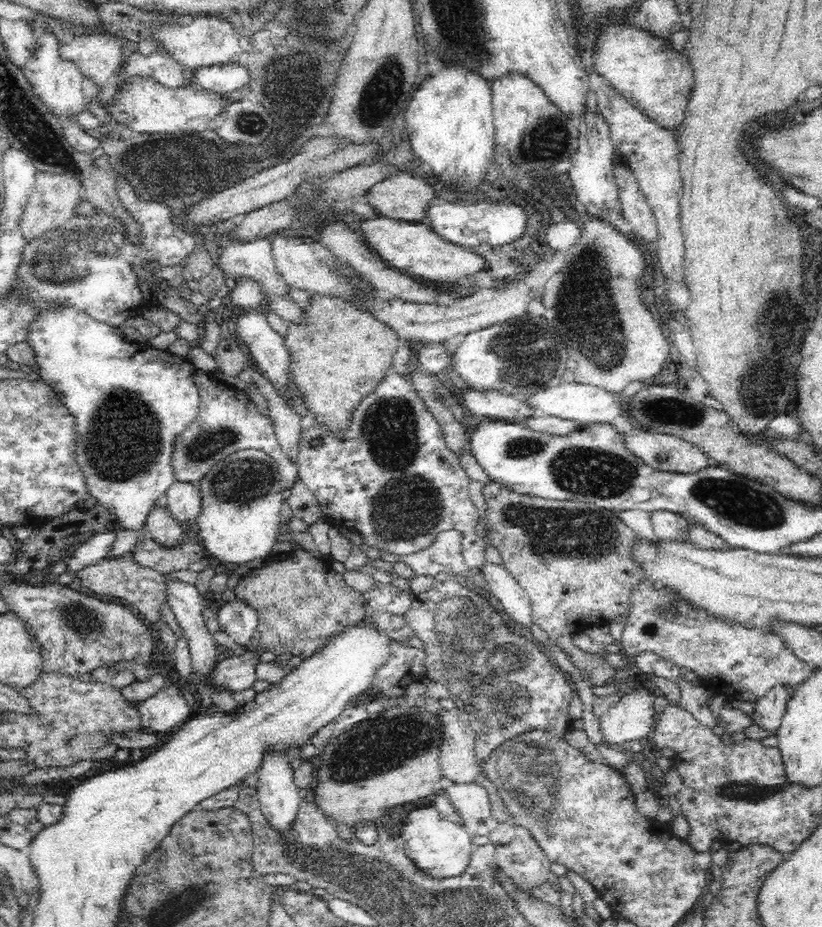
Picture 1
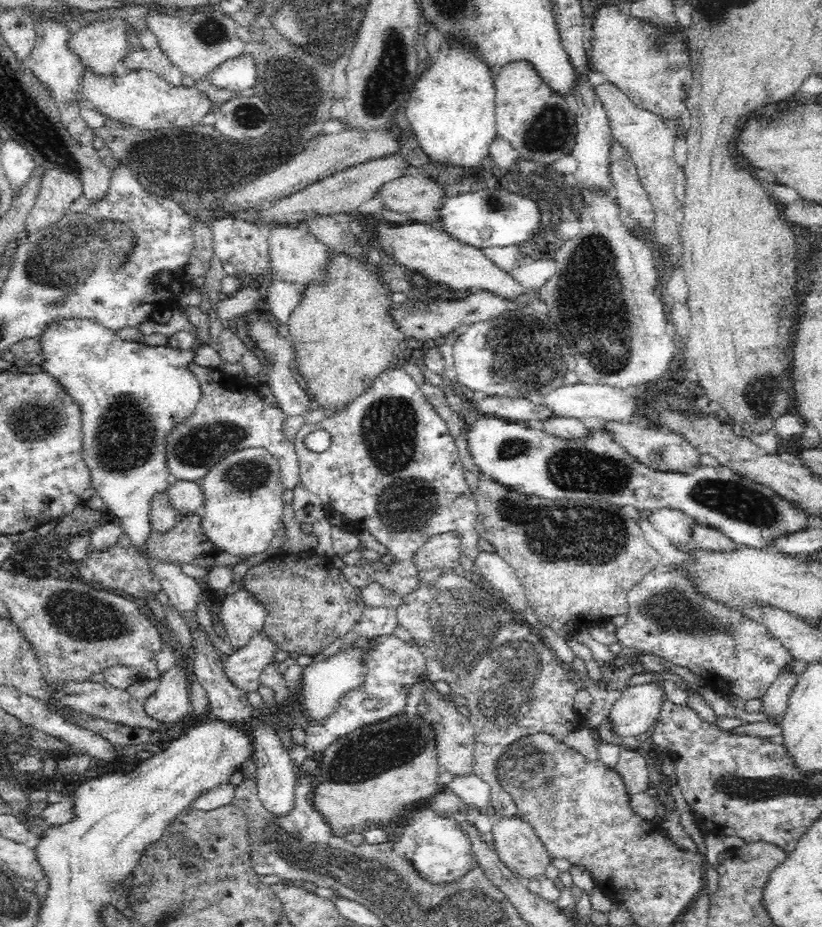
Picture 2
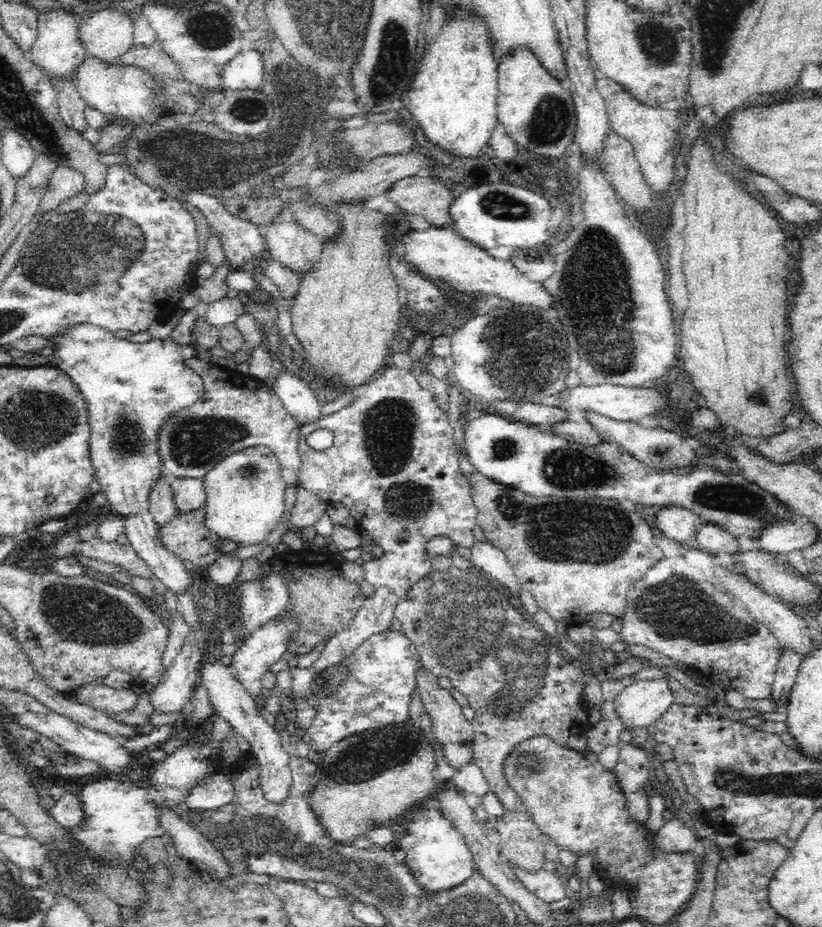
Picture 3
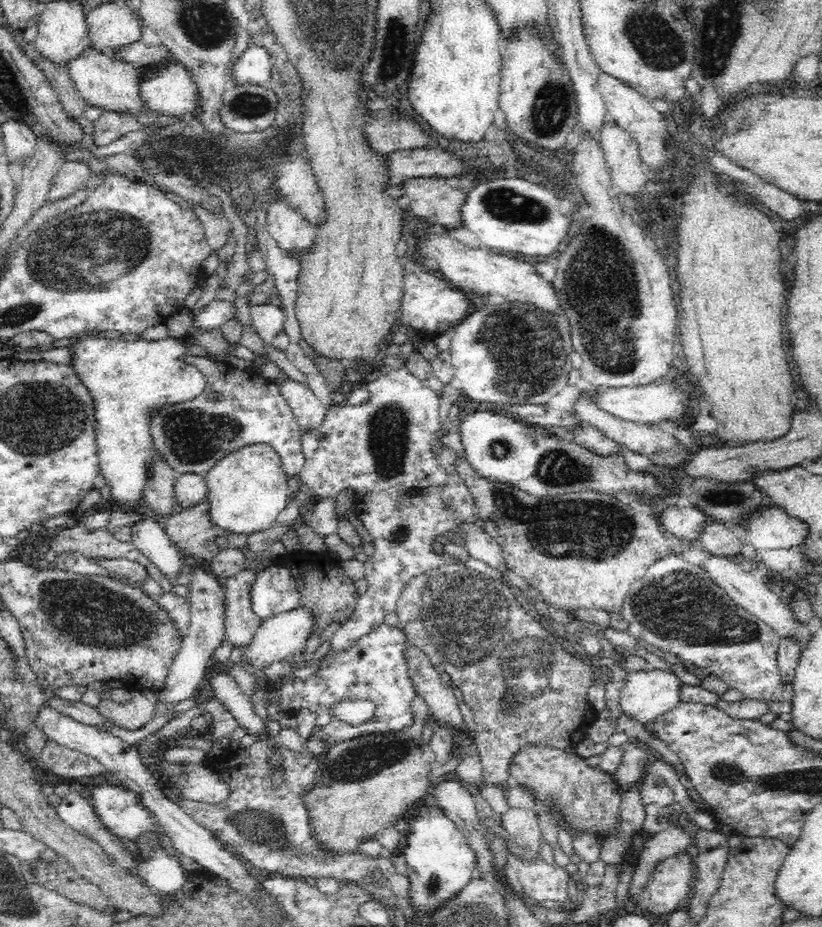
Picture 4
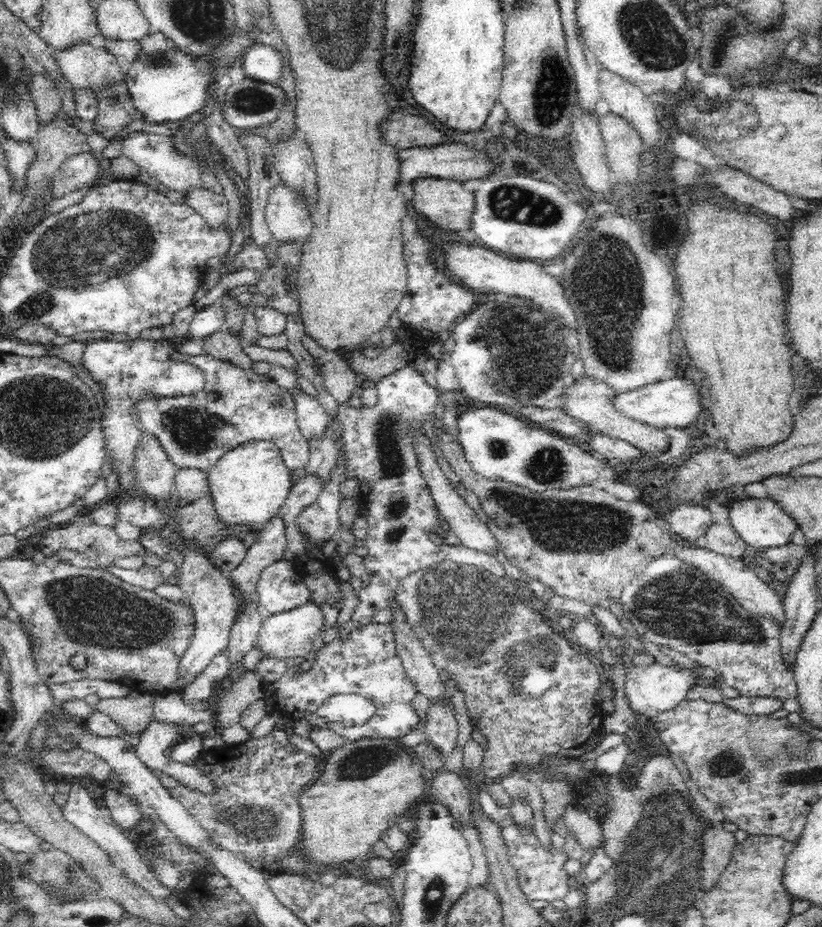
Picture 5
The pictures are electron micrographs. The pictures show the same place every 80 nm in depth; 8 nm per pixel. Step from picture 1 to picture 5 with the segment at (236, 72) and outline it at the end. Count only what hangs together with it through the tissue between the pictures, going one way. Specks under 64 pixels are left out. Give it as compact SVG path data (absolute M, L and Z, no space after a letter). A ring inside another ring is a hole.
M256 44L248 50L241 70L244 77L276 83L282 76L282 52L275 46Z

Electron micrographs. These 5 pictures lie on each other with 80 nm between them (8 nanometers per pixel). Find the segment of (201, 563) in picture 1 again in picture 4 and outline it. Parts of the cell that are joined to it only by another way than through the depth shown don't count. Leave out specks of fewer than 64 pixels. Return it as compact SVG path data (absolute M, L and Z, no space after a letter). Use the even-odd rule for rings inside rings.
M208 499L198 502L189 507L182 507L180 512L170 514L164 520L163 527L166 535L170 537L170 541L182 554L196 555L198 558L204 558L210 562L211 558L222 548L228 545L236 545L244 547L247 544L247 536L238 531L226 530L212 521L210 515L210 502Z

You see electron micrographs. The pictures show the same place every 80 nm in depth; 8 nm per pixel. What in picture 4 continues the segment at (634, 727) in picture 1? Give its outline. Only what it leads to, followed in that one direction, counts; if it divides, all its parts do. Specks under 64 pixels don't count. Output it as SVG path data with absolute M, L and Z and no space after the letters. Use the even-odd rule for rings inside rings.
M652 668L648 672L644 670L625 671L625 681L619 700L622 713L646 725L654 723L662 713L673 710L681 702L681 696L682 680L676 673Z

